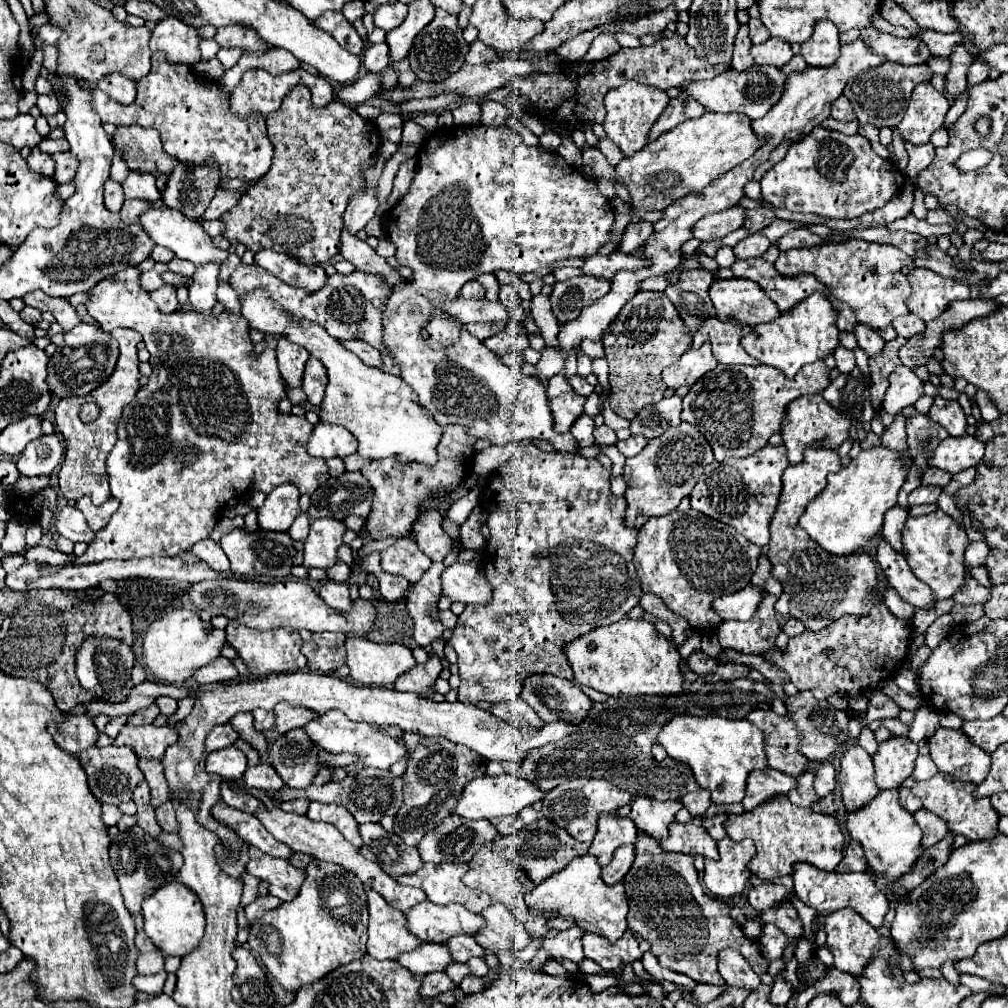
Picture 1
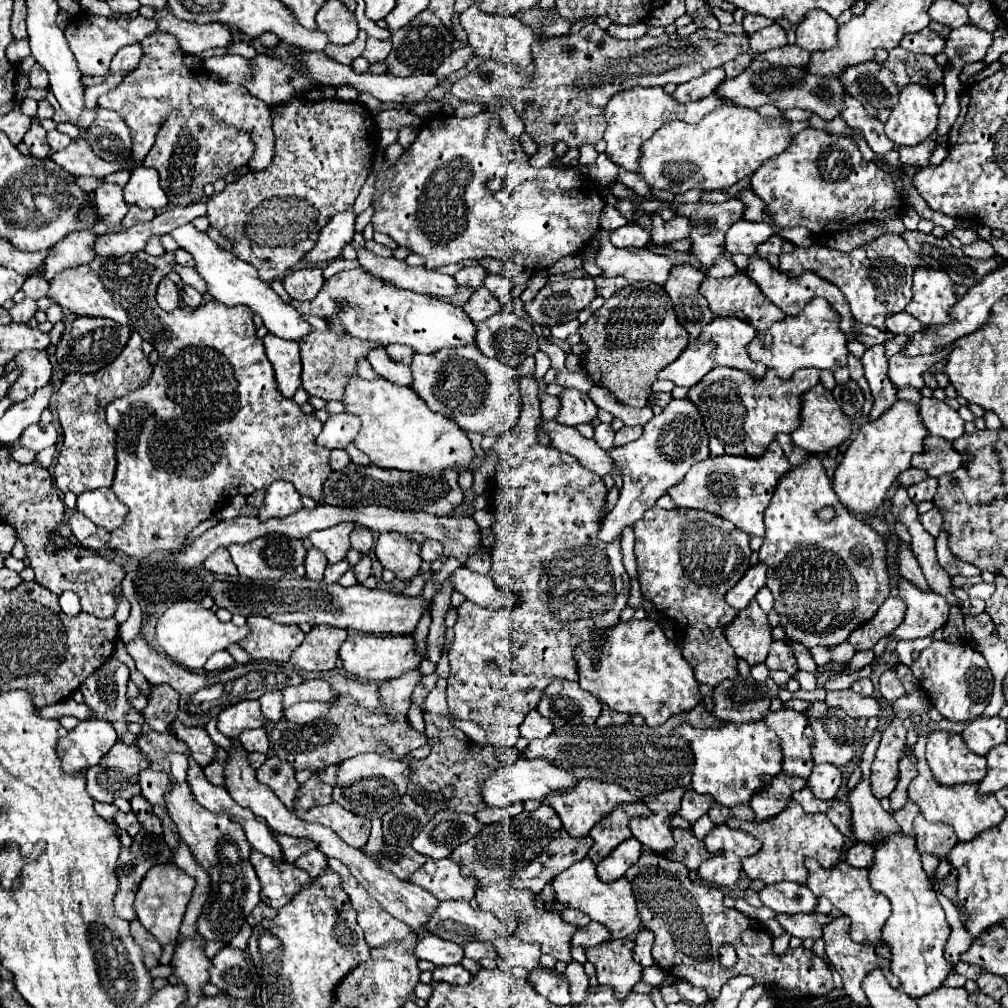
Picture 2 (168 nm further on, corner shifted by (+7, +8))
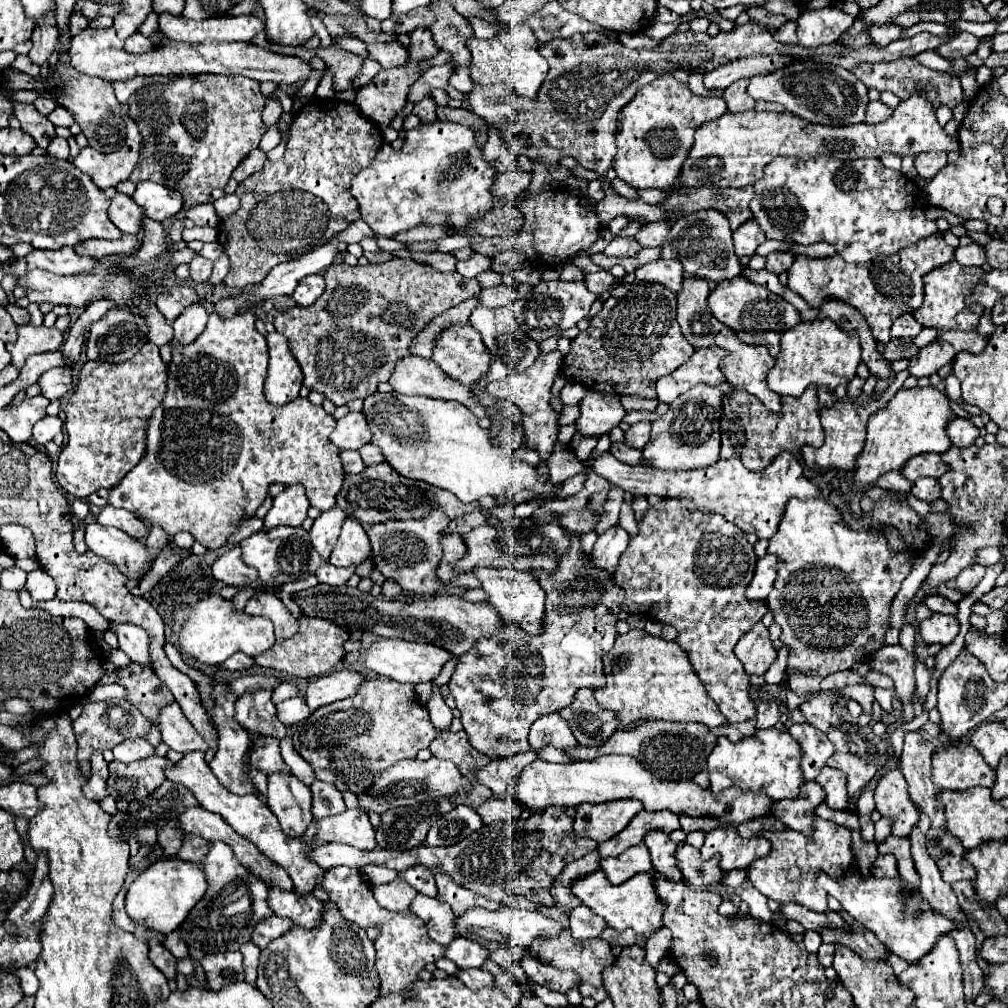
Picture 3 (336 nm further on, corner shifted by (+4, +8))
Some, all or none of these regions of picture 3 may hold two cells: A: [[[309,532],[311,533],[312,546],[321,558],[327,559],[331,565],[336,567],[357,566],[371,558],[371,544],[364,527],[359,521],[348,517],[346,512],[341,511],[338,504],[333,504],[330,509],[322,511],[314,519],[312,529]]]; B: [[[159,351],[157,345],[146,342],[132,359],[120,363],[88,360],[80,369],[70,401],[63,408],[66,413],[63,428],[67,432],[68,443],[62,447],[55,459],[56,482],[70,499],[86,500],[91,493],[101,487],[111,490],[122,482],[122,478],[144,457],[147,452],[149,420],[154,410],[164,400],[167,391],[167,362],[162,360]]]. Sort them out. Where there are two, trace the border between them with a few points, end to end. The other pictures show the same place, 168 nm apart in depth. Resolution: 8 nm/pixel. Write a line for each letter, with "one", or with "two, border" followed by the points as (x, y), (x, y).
A: two, border (347, 516), (341, 523), (339, 534), (331, 549), (328, 560)
B: one

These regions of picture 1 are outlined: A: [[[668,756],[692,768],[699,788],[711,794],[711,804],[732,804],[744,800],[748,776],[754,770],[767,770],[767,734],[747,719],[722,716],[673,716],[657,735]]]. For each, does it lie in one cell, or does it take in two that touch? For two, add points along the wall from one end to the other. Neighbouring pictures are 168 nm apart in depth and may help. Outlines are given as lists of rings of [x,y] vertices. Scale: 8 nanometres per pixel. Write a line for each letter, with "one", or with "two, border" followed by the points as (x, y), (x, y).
A: one

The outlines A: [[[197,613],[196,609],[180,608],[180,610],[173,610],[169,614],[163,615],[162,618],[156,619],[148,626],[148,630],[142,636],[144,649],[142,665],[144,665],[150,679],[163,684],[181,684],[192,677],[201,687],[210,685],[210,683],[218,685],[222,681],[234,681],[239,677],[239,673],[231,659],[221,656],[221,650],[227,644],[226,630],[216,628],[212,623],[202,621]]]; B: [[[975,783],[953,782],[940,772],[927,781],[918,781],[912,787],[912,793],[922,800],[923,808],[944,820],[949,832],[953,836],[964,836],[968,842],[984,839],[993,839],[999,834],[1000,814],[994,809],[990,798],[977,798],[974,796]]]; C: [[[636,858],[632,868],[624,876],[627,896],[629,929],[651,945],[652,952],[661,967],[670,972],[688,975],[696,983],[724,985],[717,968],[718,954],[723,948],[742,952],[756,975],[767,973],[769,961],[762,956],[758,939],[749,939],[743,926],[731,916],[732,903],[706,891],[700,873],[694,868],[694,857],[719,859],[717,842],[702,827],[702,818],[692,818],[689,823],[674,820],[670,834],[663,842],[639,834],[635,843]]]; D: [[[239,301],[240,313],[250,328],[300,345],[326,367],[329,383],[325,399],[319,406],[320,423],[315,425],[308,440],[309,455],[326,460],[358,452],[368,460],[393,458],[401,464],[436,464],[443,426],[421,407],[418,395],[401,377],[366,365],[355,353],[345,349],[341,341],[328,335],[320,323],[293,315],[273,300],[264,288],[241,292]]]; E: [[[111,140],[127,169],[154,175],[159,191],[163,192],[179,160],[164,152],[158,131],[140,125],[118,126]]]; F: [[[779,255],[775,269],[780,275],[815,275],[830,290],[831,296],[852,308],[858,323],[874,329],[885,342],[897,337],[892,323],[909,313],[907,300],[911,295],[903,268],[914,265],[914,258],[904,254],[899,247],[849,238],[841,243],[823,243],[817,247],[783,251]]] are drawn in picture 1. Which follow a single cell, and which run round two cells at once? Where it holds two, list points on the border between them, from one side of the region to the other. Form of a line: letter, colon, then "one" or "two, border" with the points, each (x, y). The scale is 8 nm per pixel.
A: two, border (220, 656), (218, 655), (201, 667), (193, 677)
B: one
C: two, border (660, 842), (659, 844), (666, 851), (687, 854), (693, 858)
D: two, border (320, 422), (341, 424), (357, 441), (357, 451)
E: one
F: one

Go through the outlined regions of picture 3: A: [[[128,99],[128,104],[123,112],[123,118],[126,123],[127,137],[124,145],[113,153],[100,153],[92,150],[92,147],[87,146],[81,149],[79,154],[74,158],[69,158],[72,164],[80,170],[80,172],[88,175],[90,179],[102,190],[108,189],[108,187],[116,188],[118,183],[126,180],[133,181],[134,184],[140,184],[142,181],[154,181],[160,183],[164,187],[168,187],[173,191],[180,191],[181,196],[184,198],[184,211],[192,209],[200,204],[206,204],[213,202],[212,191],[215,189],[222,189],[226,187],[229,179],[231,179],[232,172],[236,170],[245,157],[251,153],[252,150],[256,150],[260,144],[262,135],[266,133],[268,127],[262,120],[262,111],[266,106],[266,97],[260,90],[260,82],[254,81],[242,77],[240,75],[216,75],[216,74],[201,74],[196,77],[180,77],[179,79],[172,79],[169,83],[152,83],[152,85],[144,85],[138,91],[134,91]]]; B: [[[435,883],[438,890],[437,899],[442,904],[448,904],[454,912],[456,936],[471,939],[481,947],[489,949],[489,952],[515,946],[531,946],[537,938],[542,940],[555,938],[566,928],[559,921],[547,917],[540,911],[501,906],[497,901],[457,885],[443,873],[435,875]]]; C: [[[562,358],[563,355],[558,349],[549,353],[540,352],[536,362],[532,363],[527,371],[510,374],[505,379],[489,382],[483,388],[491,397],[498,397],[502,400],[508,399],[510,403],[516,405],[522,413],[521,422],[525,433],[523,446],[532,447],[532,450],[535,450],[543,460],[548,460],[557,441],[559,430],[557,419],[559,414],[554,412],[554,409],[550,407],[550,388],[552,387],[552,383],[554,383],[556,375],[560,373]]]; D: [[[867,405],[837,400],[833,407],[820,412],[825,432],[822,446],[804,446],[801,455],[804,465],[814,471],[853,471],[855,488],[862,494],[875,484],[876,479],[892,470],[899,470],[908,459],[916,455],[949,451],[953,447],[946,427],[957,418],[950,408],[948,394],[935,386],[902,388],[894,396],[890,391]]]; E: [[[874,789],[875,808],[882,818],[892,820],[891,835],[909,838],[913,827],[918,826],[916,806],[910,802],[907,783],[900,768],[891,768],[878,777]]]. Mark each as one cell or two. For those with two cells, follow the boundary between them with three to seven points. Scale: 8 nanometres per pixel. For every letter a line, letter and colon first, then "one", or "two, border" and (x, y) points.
A: two, border (126, 110), (142, 136), (142, 147), (139, 151), (138, 161), (127, 177), (128, 179)
B: two, border (501, 906), (491, 911), (480, 906), (474, 906), (455, 918)
C: one
D: two, border (892, 396), (867, 420), (864, 443), (856, 458), (854, 471)
E: one

